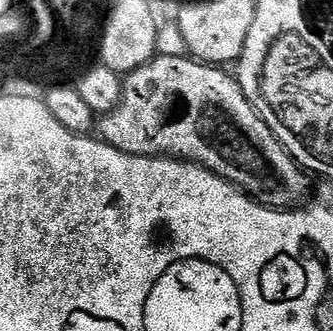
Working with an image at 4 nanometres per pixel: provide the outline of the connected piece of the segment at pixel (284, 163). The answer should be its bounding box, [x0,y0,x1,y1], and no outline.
[97,54,311,211]

